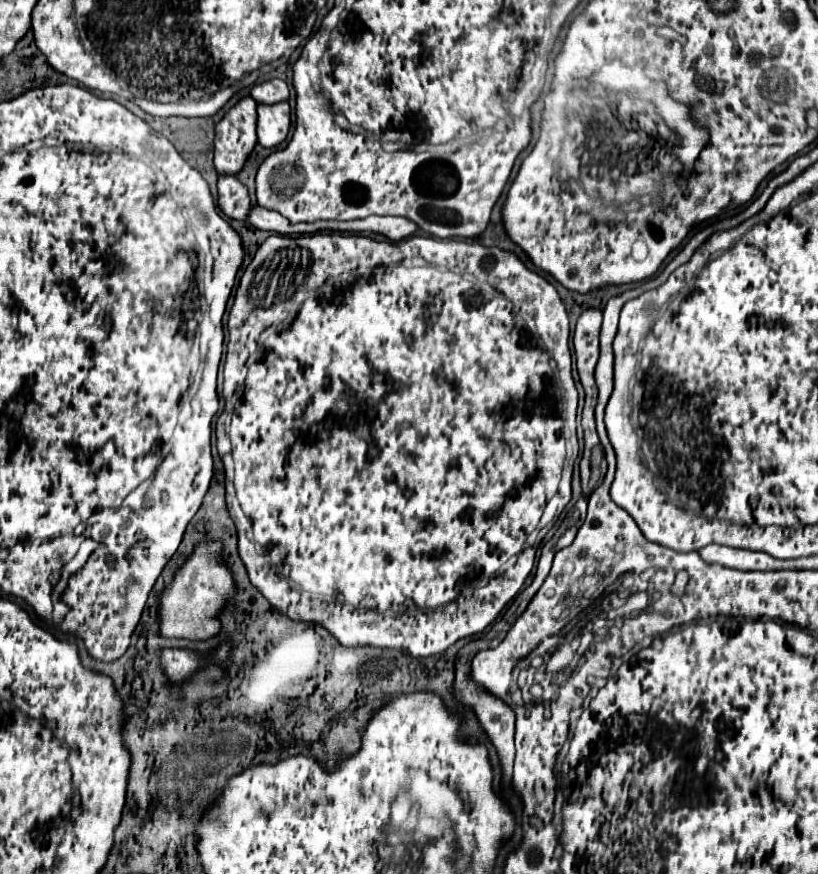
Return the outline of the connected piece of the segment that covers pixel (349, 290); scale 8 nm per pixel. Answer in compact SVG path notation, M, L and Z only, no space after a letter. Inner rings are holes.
M338 232L302 237L270 235L258 247L252 263L246 267L238 283L234 305L228 317L228 351L224 365L223 397L232 401L230 439L232 457L236 463L234 487L238 497L227 496L226 502L237 530L238 551L248 569L252 585L258 587L258 591L290 619L320 623L344 647L372 645L382 649L398 649L412 657L428 657L444 653L462 637L482 633L494 623L506 603L518 595L534 567L534 555L540 541L554 525L556 515L560 515L560 507L570 501L568 481L562 481L560 477L566 459L566 437L562 433L564 421L554 415L554 371L550 367L552 357L558 363L560 381L566 391L568 425L572 431L574 449L578 449L574 425L578 391L572 379L569 343L569 318L556 287L538 273L530 271L514 253L502 251L498 247L420 235L400 243L372 241L370 237ZM520 297L530 297L530 303L526 303L528 315L532 315L532 307L544 307L540 315L532 315L534 321L538 321L535 334L528 333L524 329L524 321L518 319L518 305L524 305L520 303ZM270 327L276 327L276 331L266 333ZM544 507L554 507L550 509L554 517L544 529L540 529L536 543L532 547L524 547L528 535L536 529L542 513L546 511Z

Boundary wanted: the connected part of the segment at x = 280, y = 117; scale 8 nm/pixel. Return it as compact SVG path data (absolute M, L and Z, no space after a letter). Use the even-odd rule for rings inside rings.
M258 105L258 143L274 149L284 143L290 131L290 105Z

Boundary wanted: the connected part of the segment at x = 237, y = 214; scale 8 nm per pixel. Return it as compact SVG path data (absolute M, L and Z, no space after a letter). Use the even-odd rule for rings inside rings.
M230 175L218 177L218 205L224 215L238 221L246 221L252 207L248 189L236 177Z

